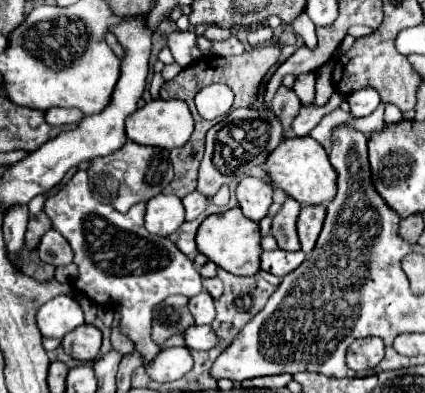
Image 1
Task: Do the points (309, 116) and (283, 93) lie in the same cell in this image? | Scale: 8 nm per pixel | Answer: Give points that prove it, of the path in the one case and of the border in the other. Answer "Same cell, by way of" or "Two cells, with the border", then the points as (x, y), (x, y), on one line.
Two cells, with the border (295, 136), (292, 131), (292, 125), (294, 119), (298, 116), (298, 113), (300, 112), (301, 104)

